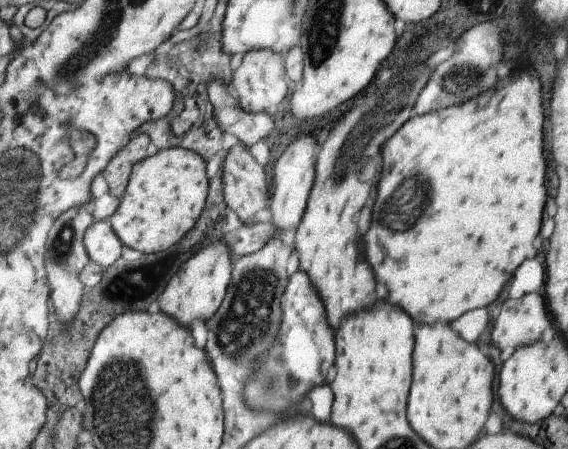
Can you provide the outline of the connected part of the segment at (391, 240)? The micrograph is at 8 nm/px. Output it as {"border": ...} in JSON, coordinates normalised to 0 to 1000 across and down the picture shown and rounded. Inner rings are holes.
{"border":[[[923,156],[908,165],[898,183],[877,183],[870,200],[849,205],[838,218],[827,218],[820,227],[746,258],[732,256],[715,272],[708,290],[687,312],[687,325],[680,325],[676,361],[687,361],[687,379],[676,383],[669,419],[665,419],[669,432],[665,432],[665,468],[658,468],[658,512],[644,521],[648,575],[651,575],[651,588],[658,592],[658,606],[665,610],[665,624],[676,624],[676,633],[683,637],[687,673],[708,682],[729,713],[746,717],[750,708],[761,708],[761,717],[771,717],[771,713],[799,717],[835,686],[863,682],[870,668],[877,668],[887,637],[905,619],[905,606],[919,592],[919,584],[947,570],[940,539],[951,521],[958,463],[965,454],[965,419],[961,419],[965,361],[958,343],[958,272],[961,272],[958,258],[961,254],[958,254],[954,232],[958,232],[958,218],[954,218],[954,187],[951,187],[947,160]]]}

